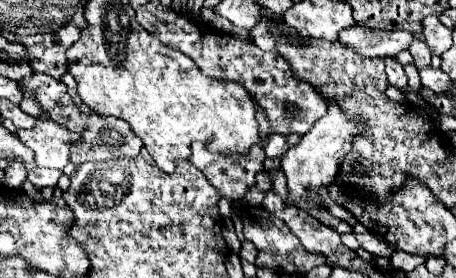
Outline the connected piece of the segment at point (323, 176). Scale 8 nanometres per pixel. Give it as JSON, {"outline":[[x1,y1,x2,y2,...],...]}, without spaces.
{"outline":[[331,100,327,114,301,138,301,142,299,142,297,146,293,146,293,148,285,154,285,158,281,160,281,168,283,168,283,172,285,172,285,176,287,176,287,182,289,182,289,204,291,204,293,200,297,200,297,198,307,198,307,200,311,200,311,198,307,196,307,188,317,188,317,190,323,194,323,198,325,198,325,204,323,204,323,206,325,206,333,216,337,216,337,218,341,218,341,220,345,220,345,222,349,222,349,224,353,226,353,216,351,216,351,212,343,210,339,204,335,204,335,202,327,196,327,184,339,174,345,156,353,150,353,140,355,140,355,136,361,136,361,134,365,134,367,130,369,130,369,126,367,126,365,122,351,122,349,116,347,116,347,114,341,110,341,106,337,104,337,100]]}

